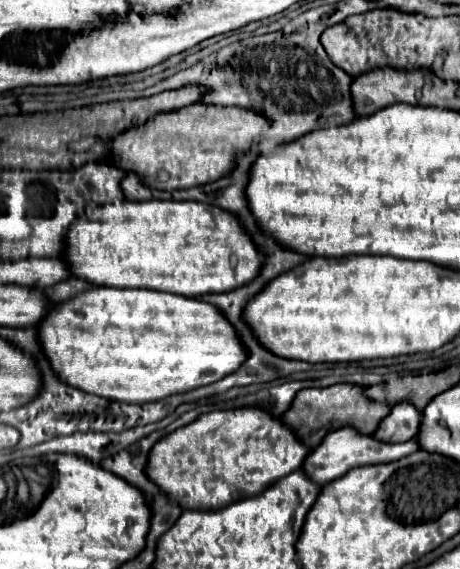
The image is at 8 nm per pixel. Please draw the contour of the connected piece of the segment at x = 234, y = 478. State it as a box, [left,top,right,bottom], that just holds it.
[147,407,311,509]

